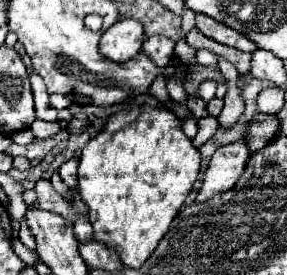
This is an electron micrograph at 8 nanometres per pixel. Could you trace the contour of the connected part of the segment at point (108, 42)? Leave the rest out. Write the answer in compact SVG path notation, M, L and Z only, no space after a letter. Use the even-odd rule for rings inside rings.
M123 19L101 35L99 53L113 63L127 63L141 51L143 39L143 25L135 19Z

